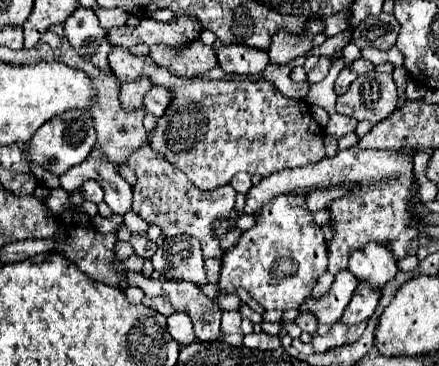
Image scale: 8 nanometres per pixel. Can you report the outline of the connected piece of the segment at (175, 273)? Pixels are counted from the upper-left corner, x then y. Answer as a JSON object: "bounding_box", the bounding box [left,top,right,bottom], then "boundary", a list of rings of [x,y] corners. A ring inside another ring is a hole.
{"bounding_box":[152,236,206,284],"boundary":[[[192,236],[164,238],[162,246],[158,246],[152,256],[152,266],[168,280],[186,280],[194,284],[206,284],[204,258],[200,250],[200,242]]]}

